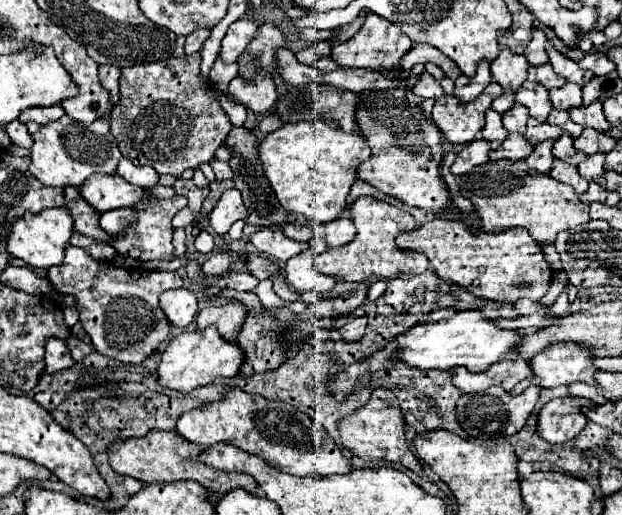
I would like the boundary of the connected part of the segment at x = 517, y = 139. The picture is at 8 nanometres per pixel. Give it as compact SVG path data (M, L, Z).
M513 132L513 134L509 134L509 136L505 138L505 142L501 144L501 148L497 148L497 150L493 150L493 152L489 154L489 158L491 158L491 160L499 160L499 158L521 160L521 158L529 156L531 150L533 150L533 146L529 144L529 140L527 140L523 134Z

